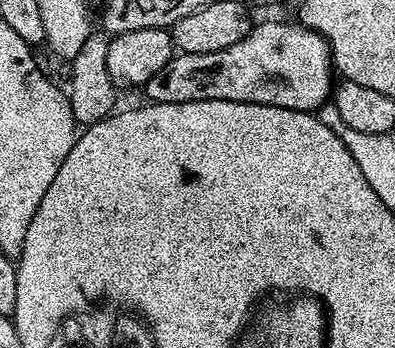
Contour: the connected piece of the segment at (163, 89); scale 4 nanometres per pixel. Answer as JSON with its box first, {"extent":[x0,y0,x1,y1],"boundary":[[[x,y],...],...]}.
{"extent":[144,22,334,112],"boundary":[[[260,22],[250,34],[216,53],[180,53],[144,86],[147,100],[162,104],[186,104],[198,100],[274,105],[295,111],[315,112],[330,98],[334,68],[328,42],[299,23]]]}

